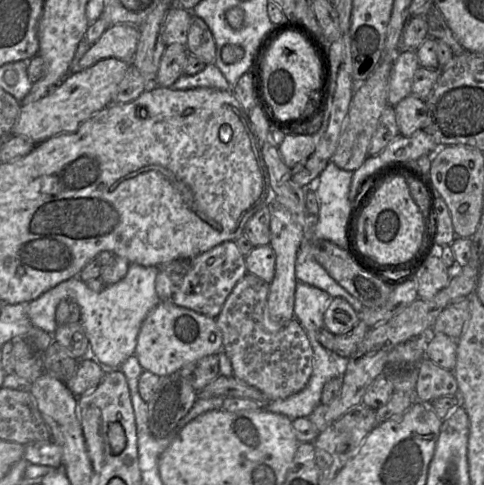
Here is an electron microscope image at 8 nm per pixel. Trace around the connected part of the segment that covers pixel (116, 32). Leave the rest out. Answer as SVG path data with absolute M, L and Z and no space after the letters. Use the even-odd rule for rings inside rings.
M130 24L109 26L80 59L77 69L86 69L107 58L131 63L135 56L139 36L138 26Z

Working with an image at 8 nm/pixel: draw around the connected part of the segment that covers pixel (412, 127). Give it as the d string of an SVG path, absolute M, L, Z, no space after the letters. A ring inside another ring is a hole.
M409 95L394 106L399 133L411 136L426 126L427 106L424 100Z

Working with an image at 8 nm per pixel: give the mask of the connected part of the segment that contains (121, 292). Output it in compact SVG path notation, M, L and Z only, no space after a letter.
M130 263L126 275L120 281L109 286L104 286L104 288L100 291L92 291L86 286L85 282L81 281L78 277L72 277L57 284L50 290L44 292L38 298L27 303L26 313L34 327L44 330L53 337L57 327L55 320L57 305L63 299L73 299L80 309L79 321L84 328L84 332L89 342L89 355L106 370L118 369L128 357L134 355L140 327L146 316L160 302L155 289L157 275L157 266L145 267Z

